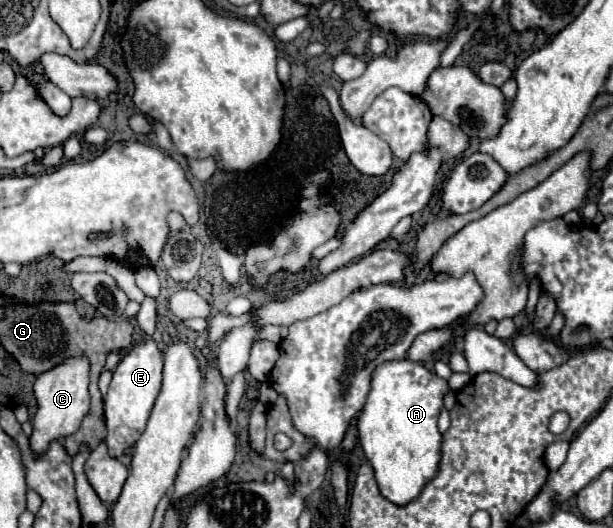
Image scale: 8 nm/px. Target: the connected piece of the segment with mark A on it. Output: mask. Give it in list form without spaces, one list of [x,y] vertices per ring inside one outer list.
[[[397,359],[397,361],[383,361],[371,373],[371,389],[367,393],[367,401],[357,417],[357,431],[359,443],[365,451],[369,463],[373,463],[375,479],[385,499],[395,505],[405,505],[413,501],[425,483],[435,477],[437,465],[441,459],[441,433],[437,429],[439,411],[443,407],[443,395],[449,391],[445,379],[437,377],[435,373],[427,371],[421,363],[411,359]]]

